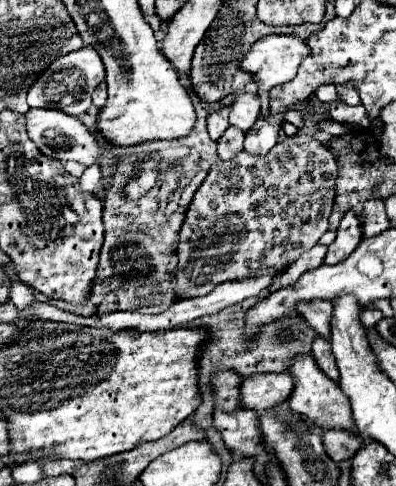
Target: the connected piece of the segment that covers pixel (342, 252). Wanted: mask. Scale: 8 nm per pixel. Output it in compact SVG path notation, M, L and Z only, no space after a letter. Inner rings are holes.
M348 211L336 231L334 243L328 247L324 261L344 261L362 241L362 221L354 211Z

